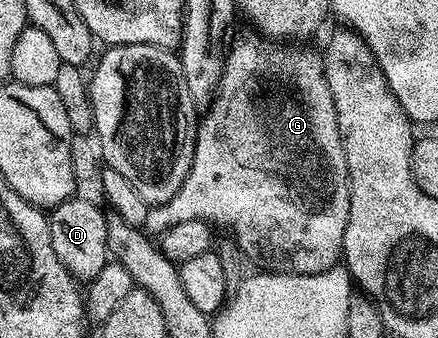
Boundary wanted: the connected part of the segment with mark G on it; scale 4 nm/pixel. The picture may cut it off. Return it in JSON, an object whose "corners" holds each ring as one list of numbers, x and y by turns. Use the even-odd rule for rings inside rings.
{"corners":[[264,34,244,36,241,40,233,39,224,57,224,73,220,83,216,85,214,95,207,105,208,113,201,115,196,130,196,149,194,162,190,166,190,174,182,182,182,186,166,202,151,205,146,214,144,228,149,233,159,234,170,226,178,226,178,222,194,222,203,220,213,229,229,228,236,244,248,263,256,270,268,274,318,274,327,268,337,267,344,250,346,234,346,218,350,218,350,186,348,185,348,167,346,154,342,150,342,138,338,130,338,114,334,110,334,98,330,92,330,82,326,80,324,57,319,51,307,48,304,42,285,42,280,38,269,38]]}

